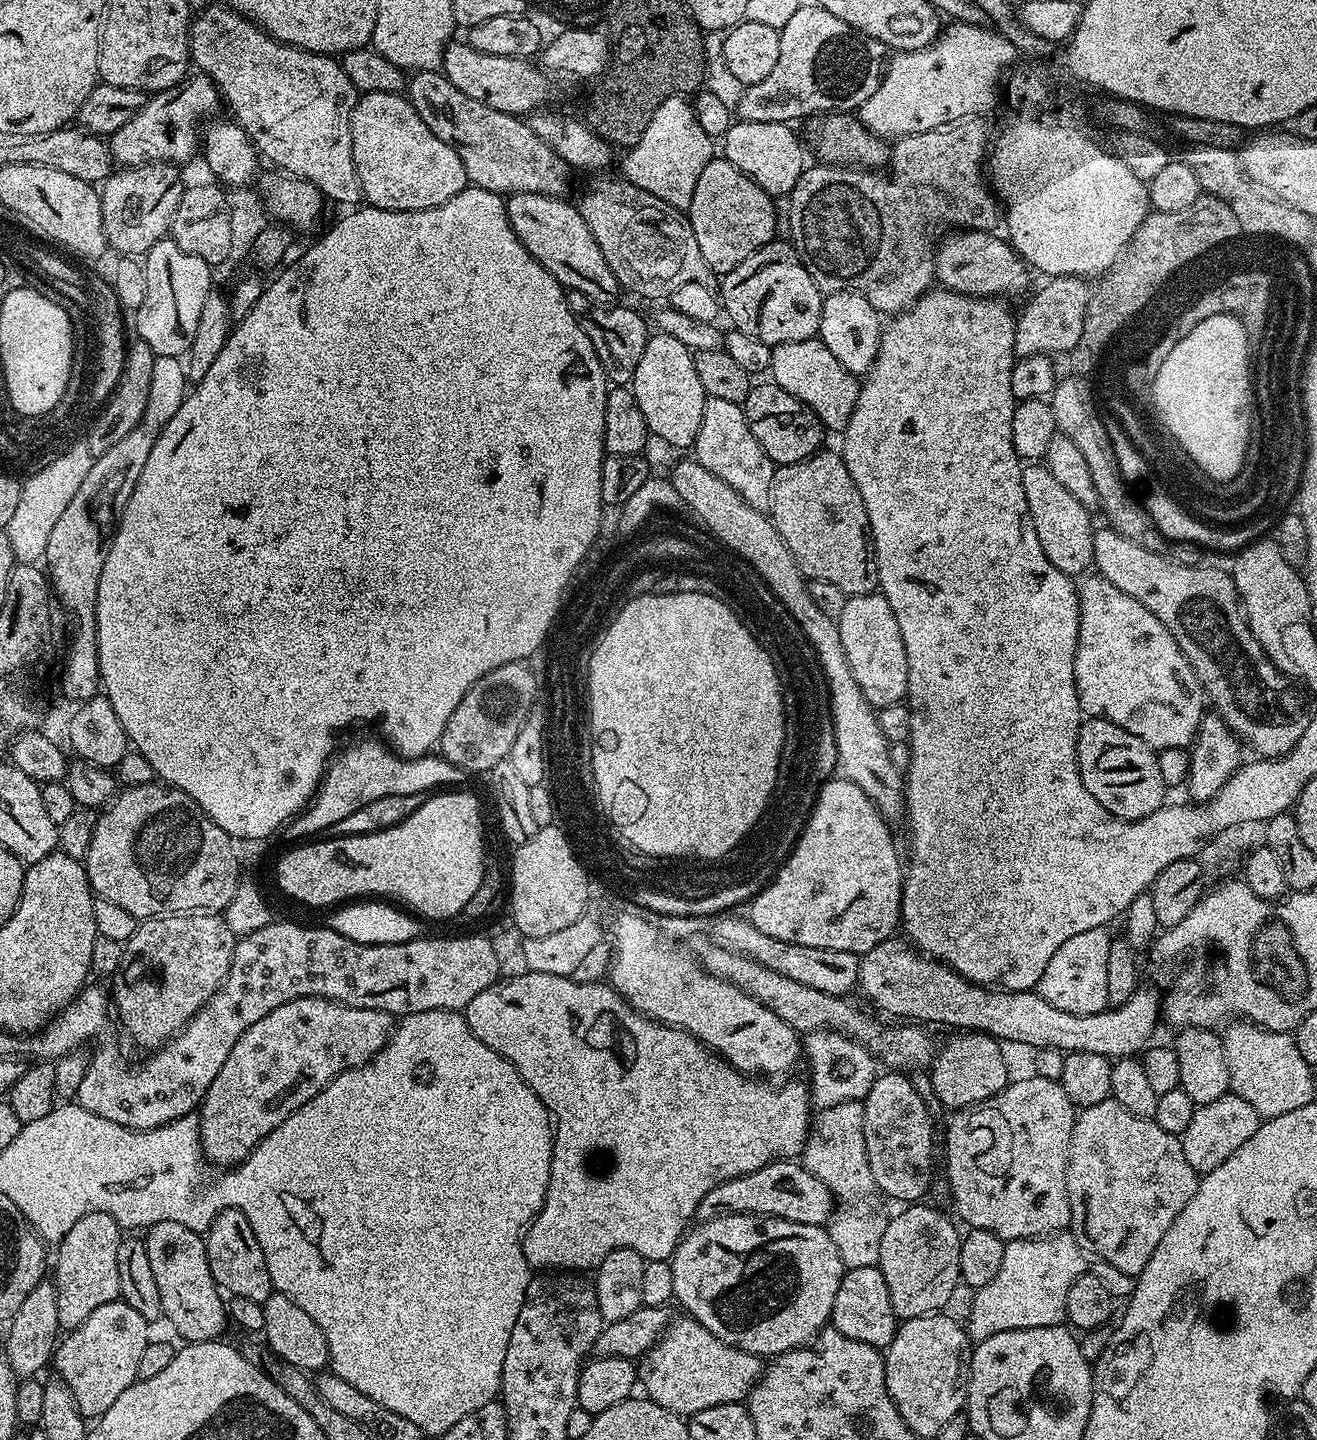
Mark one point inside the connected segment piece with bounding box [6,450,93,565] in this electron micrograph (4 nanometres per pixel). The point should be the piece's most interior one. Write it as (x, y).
(43, 500)

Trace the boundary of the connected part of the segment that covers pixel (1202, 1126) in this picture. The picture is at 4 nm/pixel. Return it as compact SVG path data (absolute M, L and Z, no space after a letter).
M1229 1094L1218 1098L1218 1102L1199 1105L1182 1137L1186 1162L1194 1166L1197 1174L1222 1166L1222 1162L1226 1162L1226 1158L1230 1158L1230 1154L1238 1150L1238 1146L1243 1146L1260 1129L1261 1123L1262 1117L1254 1110L1254 1106L1250 1106L1250 1102L1246 1102L1246 1098Z

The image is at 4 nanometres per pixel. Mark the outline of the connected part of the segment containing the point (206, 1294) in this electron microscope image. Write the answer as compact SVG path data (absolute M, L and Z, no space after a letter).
M163 1220L152 1224L145 1231L143 1242L150 1261L150 1270L153 1271L154 1284L158 1288L161 1315L170 1320L170 1323L176 1327L179 1337L187 1343L204 1343L208 1340L219 1339L226 1324L228 1325L227 1305L210 1272L203 1235L182 1226L181 1223Z

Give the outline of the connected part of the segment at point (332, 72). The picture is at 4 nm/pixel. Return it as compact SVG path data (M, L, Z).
M209 3L207 6L199 9L195 13L194 19L190 24L190 60L193 65L196 64L201 73L209 76L219 89L223 103L228 104L228 108L233 112L235 123L244 129L244 133L252 140L257 153L261 157L264 156L272 164L277 164L280 168L285 168L287 175L292 178L299 178L310 182L320 193L324 195L325 201L336 204L352 204L348 206L356 206L361 203L362 193L360 191L360 183L358 182L358 170L354 170L354 154L352 153L352 111L358 99L358 93L354 82L350 82L350 78L346 78L346 70L343 63L339 59L333 58L331 55L322 52L307 52L301 48L295 48L289 44L283 44L280 40L275 40L273 36L269 36L267 32L260 29L255 22L247 20L242 13L235 12L233 8L228 7L227 3L220 4Z

